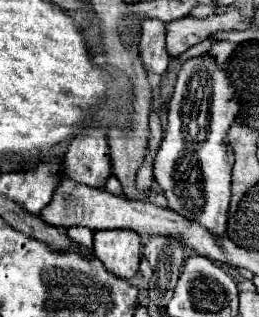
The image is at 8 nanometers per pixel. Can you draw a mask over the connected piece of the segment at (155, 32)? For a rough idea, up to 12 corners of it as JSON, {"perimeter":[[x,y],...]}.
{"perimeter":[[142,23],[138,51],[148,73],[162,75],[170,55],[164,23]]}

